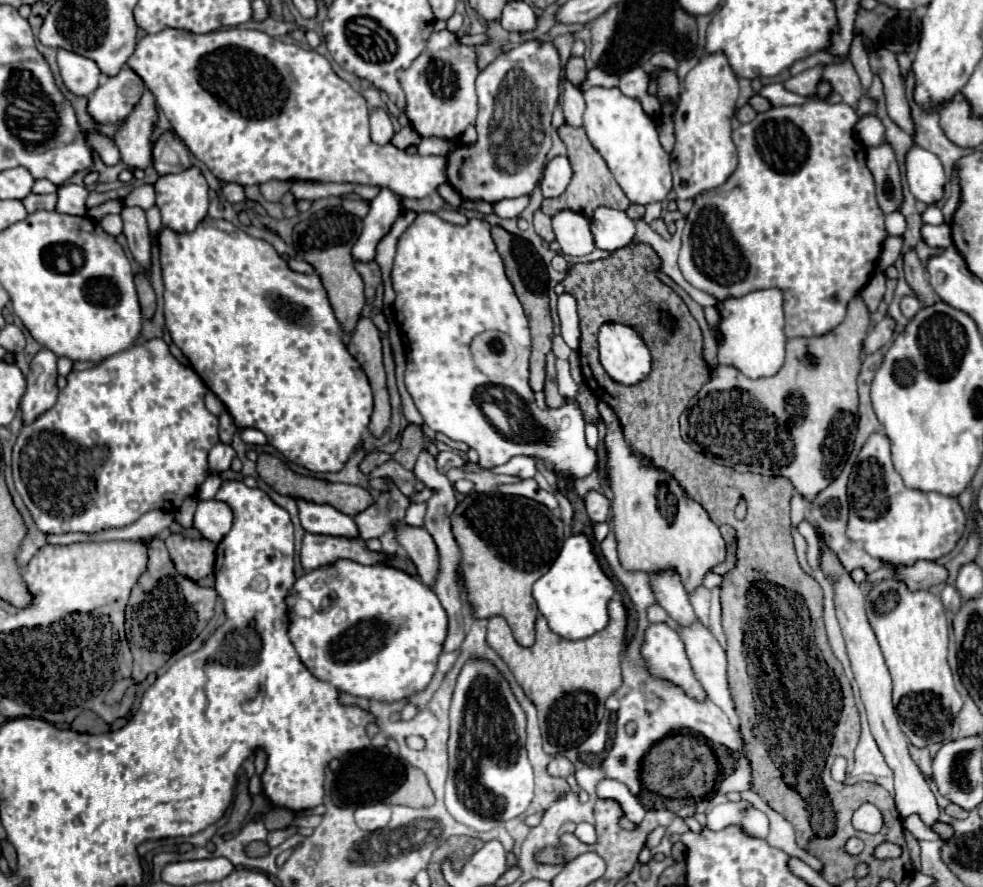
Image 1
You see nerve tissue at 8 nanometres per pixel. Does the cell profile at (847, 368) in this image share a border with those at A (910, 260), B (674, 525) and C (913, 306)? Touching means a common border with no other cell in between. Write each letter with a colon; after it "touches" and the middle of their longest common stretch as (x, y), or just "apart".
A: apart
B: apart
C: apart

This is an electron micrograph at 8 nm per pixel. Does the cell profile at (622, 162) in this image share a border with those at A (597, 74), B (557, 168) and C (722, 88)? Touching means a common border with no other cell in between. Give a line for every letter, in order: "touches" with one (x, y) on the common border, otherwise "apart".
A: touches (600, 85)
B: apart
C: touches (671, 172)

